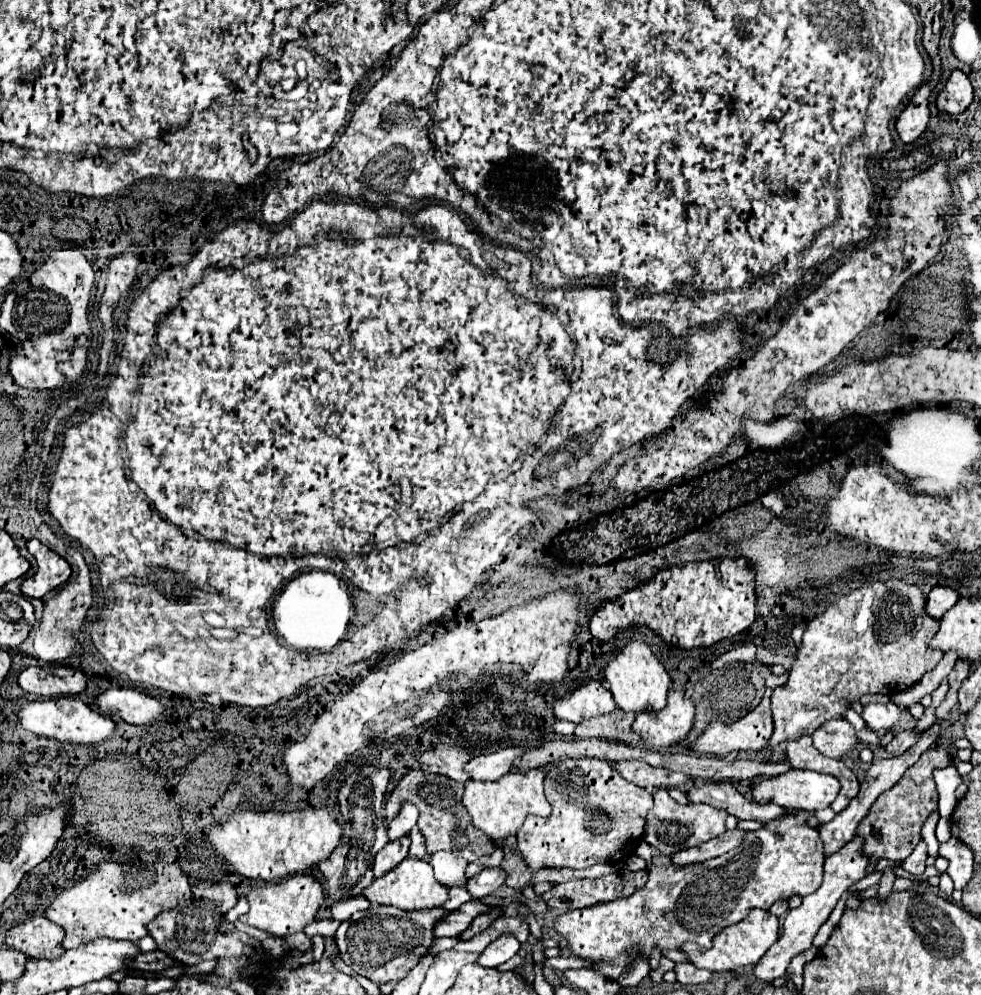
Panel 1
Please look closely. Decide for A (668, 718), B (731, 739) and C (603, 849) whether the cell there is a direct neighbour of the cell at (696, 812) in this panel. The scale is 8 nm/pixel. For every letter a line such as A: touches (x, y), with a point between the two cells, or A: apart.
A: apart
B: apart
C: touches (645, 816)

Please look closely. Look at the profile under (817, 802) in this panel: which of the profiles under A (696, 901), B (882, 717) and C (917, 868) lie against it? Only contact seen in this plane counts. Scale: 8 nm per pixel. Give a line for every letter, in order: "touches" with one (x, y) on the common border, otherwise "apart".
A: touches (801, 810)
B: apart
C: apart

